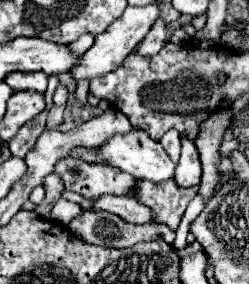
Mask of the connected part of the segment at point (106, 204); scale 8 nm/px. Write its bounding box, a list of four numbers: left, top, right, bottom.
[92,196,152,222]

